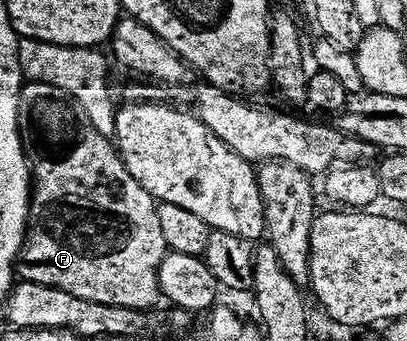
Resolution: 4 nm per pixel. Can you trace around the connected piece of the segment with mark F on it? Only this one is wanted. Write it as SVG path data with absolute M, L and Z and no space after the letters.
M38 82L24 83L19 89L19 139L23 142L23 153L27 155L27 162L31 169L31 208L27 211L27 235L23 237L23 249L19 251L17 261L17 276L20 281L31 281L45 286L53 286L57 290L65 290L65 294L73 294L82 300L89 302L101 302L112 304L118 308L137 308L151 310L155 303L160 303L161 293L159 290L159 267L169 249L165 242L165 234L161 234L161 222L157 222L155 209L157 201L132 178L129 170L123 167L123 160L112 141L106 136L97 134L85 119L82 112L74 103L52 94L53 89L49 84Z

